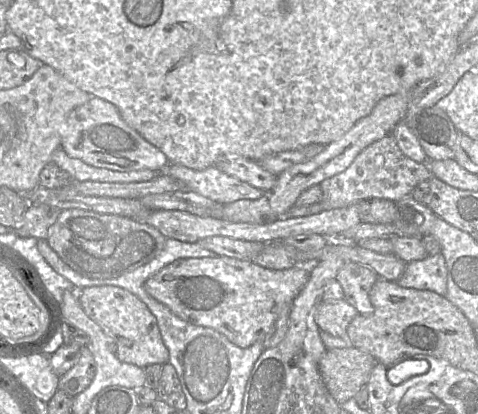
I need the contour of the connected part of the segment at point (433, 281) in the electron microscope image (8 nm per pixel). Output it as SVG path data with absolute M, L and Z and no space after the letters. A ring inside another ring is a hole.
M441 252L422 260L406 263L403 274L395 281L405 288L431 290L445 296L447 292L447 266Z

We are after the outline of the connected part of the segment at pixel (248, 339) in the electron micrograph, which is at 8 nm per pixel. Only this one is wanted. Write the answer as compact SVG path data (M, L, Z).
M226 256L179 259L148 278L145 291L191 324L212 328L240 348L264 339L280 315L287 311L310 277L310 268L263 268L252 261Z

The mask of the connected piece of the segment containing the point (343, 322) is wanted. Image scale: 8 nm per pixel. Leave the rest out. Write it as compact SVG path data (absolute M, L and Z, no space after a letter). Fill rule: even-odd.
M343 299L322 302L317 308L315 319L321 331L334 337L346 337L348 324L357 315L356 308Z

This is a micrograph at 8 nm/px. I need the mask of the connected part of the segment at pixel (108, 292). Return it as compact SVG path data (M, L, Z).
M92 286L78 291L81 307L111 339L111 349L117 358L141 368L152 364L167 364L169 351L164 345L156 317L137 296L117 286Z

